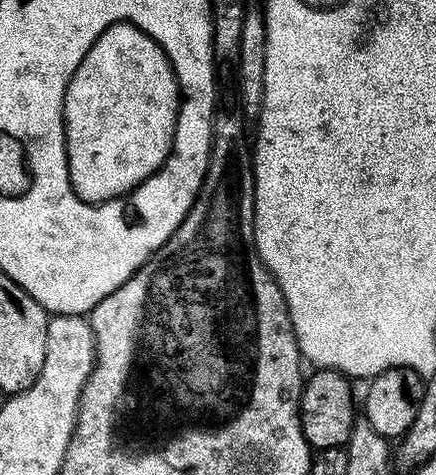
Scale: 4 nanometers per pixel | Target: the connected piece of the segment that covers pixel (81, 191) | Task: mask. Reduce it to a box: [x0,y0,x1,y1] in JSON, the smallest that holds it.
[63,27,179,203]

